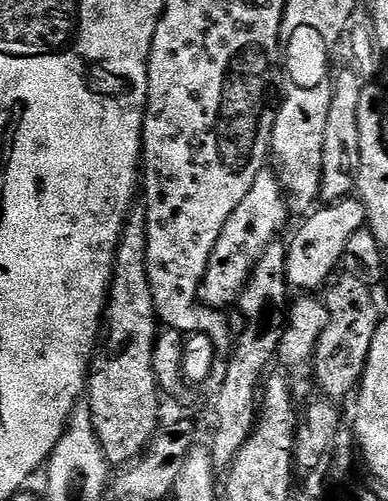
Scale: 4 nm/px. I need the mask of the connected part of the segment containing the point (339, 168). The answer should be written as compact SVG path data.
M345 68L339 69L339 71L339 74L337 71L333 79L333 95L324 136L322 183L319 197L326 204L341 201L355 191L360 166L357 113L363 103L362 88L364 88L364 84L354 72Z

